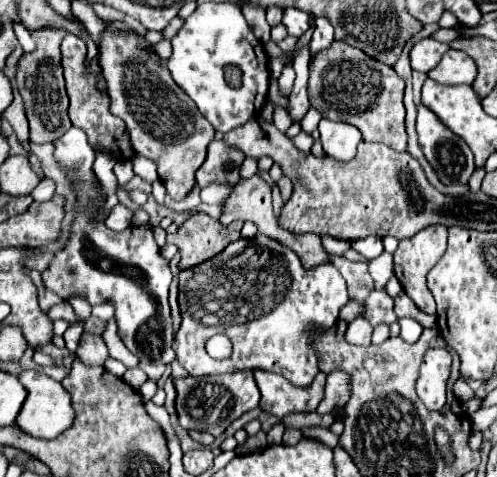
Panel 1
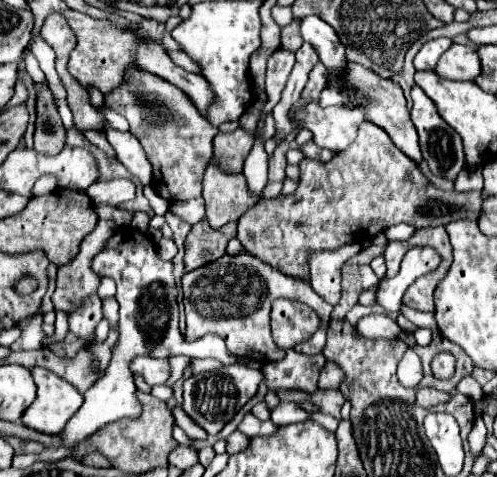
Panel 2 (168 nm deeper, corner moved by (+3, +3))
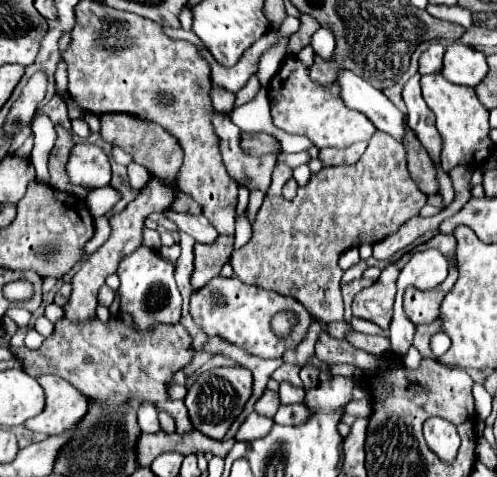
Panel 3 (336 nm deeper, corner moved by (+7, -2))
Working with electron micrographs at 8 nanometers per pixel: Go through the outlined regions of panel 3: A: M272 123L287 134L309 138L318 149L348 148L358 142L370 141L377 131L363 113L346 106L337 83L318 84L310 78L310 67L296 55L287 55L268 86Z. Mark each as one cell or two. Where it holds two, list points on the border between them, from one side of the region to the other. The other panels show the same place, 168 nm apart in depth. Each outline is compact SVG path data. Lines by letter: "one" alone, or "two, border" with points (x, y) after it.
A: one

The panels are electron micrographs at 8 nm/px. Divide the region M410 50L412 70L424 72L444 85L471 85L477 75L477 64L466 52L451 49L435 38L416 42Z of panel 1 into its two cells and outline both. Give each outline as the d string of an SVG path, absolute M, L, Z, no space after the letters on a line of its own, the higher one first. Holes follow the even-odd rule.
M429 37L416 42L411 49L409 60L412 70L428 73L438 66L444 54L451 50L451 47L449 44Z
M451 49L427 74L444 85L471 85L477 75L477 64L466 52Z

